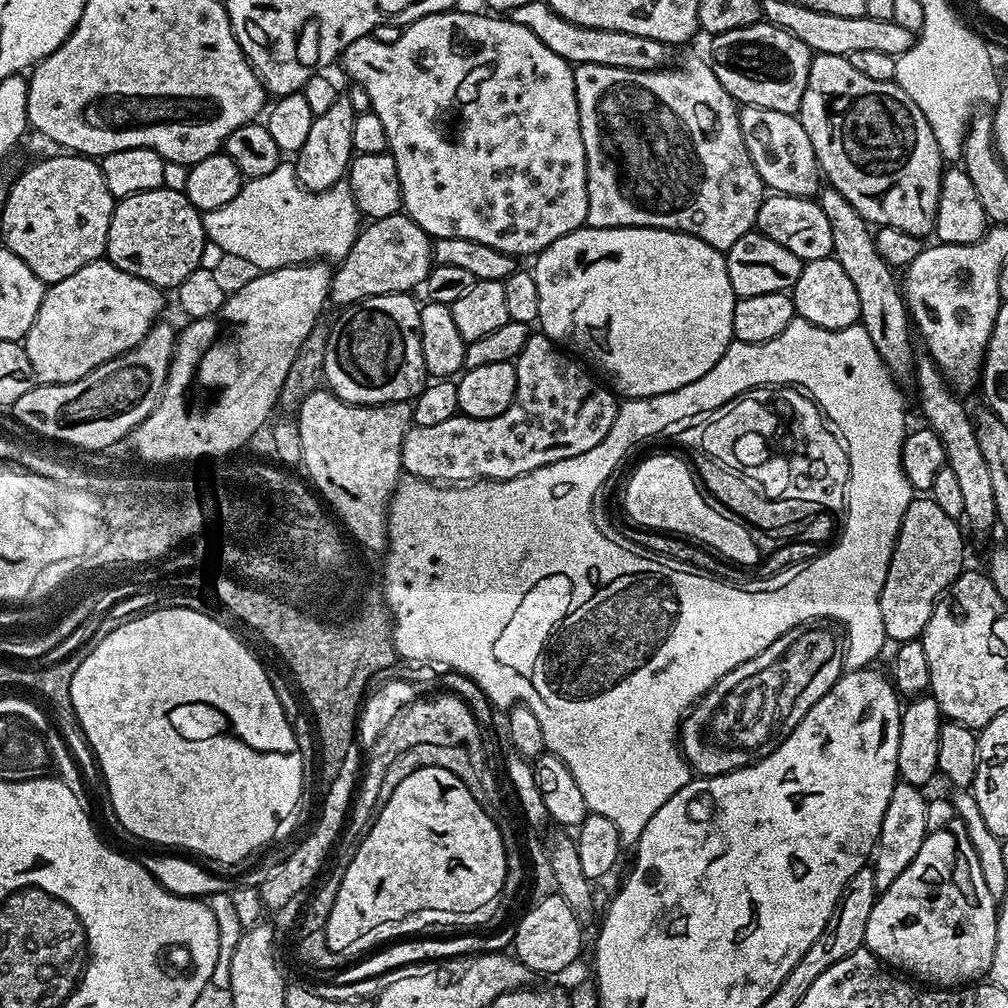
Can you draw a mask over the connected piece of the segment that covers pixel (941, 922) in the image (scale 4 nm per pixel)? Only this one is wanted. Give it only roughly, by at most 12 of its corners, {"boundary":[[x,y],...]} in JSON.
{"boundary":[[966,826],[929,831],[864,947],[947,990],[991,973],[997,897]]}

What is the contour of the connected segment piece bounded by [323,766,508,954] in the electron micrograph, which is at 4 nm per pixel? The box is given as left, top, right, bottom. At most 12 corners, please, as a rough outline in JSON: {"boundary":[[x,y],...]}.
{"boundary":[[438,766],[406,774],[346,867],[333,948],[408,908],[503,893],[504,836]]}

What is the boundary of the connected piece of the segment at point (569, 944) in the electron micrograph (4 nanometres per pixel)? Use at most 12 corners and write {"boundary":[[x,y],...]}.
{"boundary":[[558,894],[514,924],[529,973],[564,972],[585,929]]}

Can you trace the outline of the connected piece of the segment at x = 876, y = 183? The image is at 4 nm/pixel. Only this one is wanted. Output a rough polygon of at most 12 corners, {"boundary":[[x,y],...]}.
{"boundary":[[813,55],[798,115],[869,225],[933,235],[946,161],[890,80]]}

